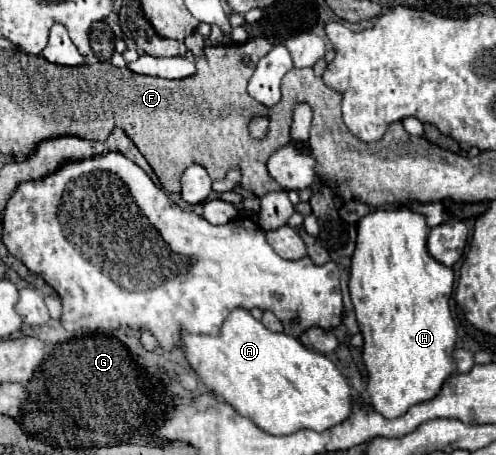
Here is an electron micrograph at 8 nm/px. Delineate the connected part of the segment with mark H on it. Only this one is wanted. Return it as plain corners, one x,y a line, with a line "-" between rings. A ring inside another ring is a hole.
409,208
375,210
363,216
357,226
359,240
351,258
349,292
361,334
365,338
363,364
367,370
369,404
383,418
393,420
403,416
411,406
435,398
443,382
457,372
457,364
453,360
457,326
449,308
455,278
451,268
429,256
425,246
429,228
421,214
415,214

